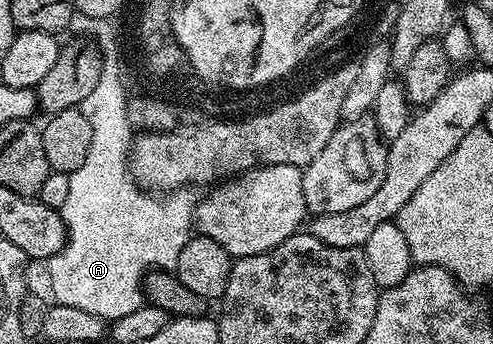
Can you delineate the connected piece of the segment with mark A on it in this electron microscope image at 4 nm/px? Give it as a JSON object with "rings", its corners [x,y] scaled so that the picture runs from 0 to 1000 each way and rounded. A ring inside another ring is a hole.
{"rings":[[[213,160],[203,189],[199,244],[158,308],[162,326],[174,331],[189,395],[174,471],[142,503],[142,555],[134,564],[134,587],[118,610],[138,663],[138,695],[126,727],[118,727],[118,738],[93,762],[97,826],[105,834],[105,872],[112,881],[174,901],[217,936],[249,924],[296,881],[290,823],[302,791],[355,782],[369,715],[377,715],[391,683],[394,596],[402,581],[400,561],[389,561],[396,555],[387,544],[310,564],[270,523],[258,480],[264,451],[258,297],[260,279],[243,235],[243,186],[231,166]]]}

